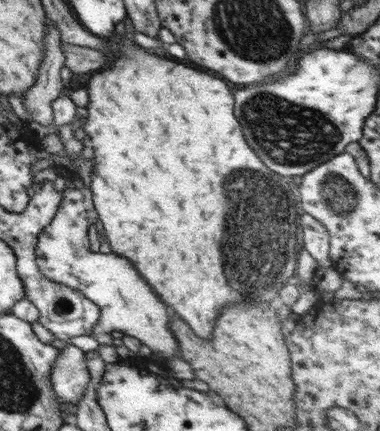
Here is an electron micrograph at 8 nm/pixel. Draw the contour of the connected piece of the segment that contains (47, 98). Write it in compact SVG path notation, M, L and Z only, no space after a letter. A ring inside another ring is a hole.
M48 24L47 34L43 37L46 54L42 66L39 67L39 75L35 84L25 91L24 105L32 115L31 121L37 121L44 127L53 127L53 109L51 103L61 95L62 67L65 65L65 57L60 49L62 44L61 33L58 28Z

